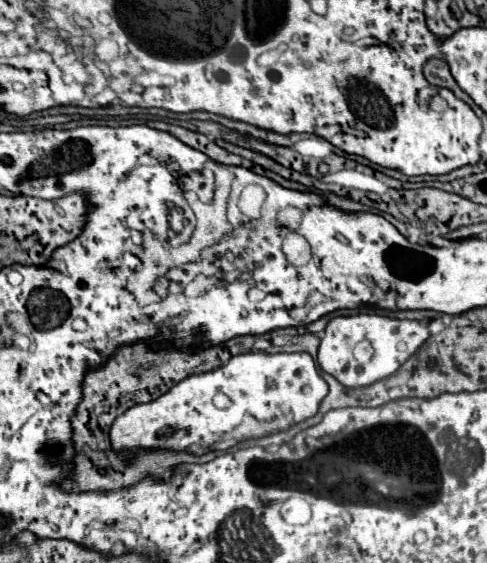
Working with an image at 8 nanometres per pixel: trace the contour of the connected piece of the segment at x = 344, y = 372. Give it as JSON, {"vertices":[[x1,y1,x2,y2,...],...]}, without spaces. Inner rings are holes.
{"vertices":[[358,314,358,316,336,316,328,322,318,349,320,368,334,376,344,386,368,386,376,380,382,380,394,374,428,338,428,328,414,320,396,320,376,314],[368,344,368,356,356,356,356,348]]}

